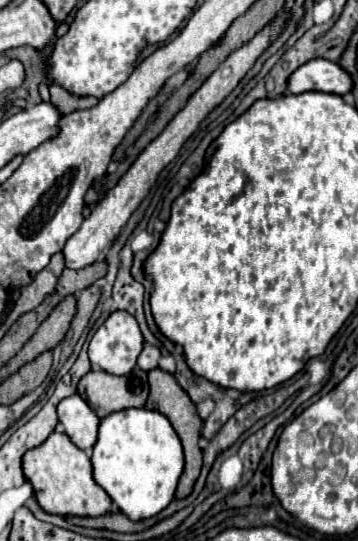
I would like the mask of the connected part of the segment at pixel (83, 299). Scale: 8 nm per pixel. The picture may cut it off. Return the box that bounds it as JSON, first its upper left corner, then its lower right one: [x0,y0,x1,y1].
[63,284,101,360]

